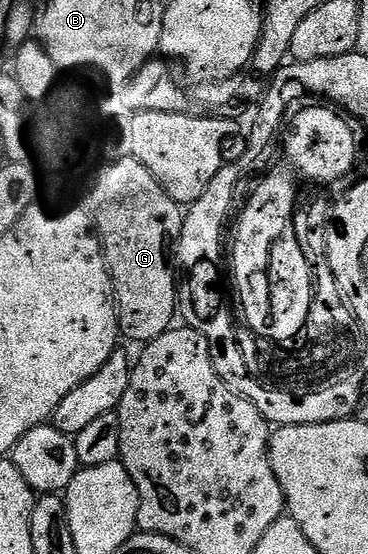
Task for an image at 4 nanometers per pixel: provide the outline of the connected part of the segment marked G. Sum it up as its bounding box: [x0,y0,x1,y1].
[84,157,182,344]

